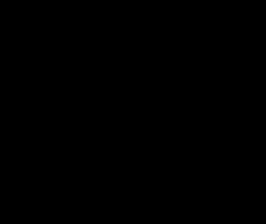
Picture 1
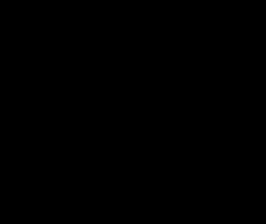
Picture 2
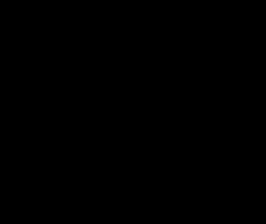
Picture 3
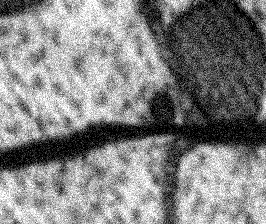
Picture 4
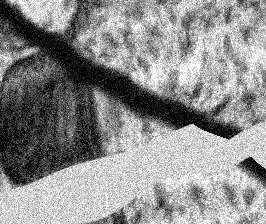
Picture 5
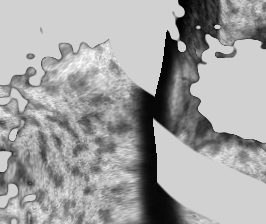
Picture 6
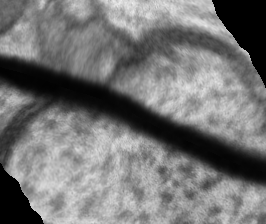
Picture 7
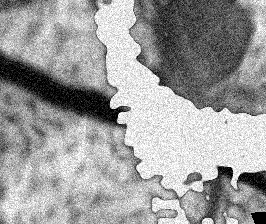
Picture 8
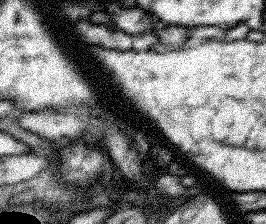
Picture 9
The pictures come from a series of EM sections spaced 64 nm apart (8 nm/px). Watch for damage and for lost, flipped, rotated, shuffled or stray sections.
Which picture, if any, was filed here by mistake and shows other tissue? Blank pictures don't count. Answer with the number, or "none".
9

